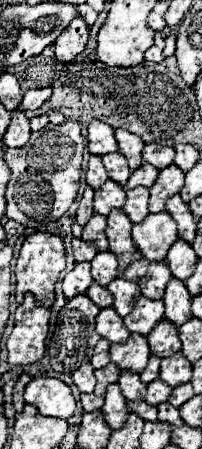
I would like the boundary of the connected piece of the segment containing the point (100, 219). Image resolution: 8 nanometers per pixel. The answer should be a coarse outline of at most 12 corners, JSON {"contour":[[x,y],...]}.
{"contour":[[93,214],[83,228],[83,238],[107,250],[105,216]]}

